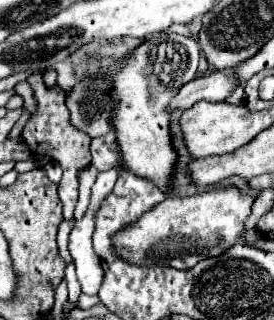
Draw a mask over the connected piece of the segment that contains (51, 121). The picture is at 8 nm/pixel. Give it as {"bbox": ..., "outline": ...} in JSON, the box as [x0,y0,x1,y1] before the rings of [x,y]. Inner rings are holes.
{"bbox":[23,73,91,219],"outline":[[[33,73],[29,75],[27,83],[33,87],[35,91],[35,99],[37,99],[37,115],[31,117],[23,129],[23,139],[29,143],[29,147],[33,149],[33,153],[45,153],[51,155],[53,161],[57,161],[63,167],[63,179],[59,183],[59,197],[63,205],[63,215],[65,219],[73,219],[73,211],[75,211],[75,203],[77,203],[77,175],[83,167],[87,167],[91,163],[91,153],[89,153],[89,143],[91,137],[87,137],[85,133],[79,133],[77,129],[71,129],[71,123],[67,121],[67,107],[65,107],[65,93],[59,85],[55,87],[47,87],[43,83],[43,75],[41,73]]]}

